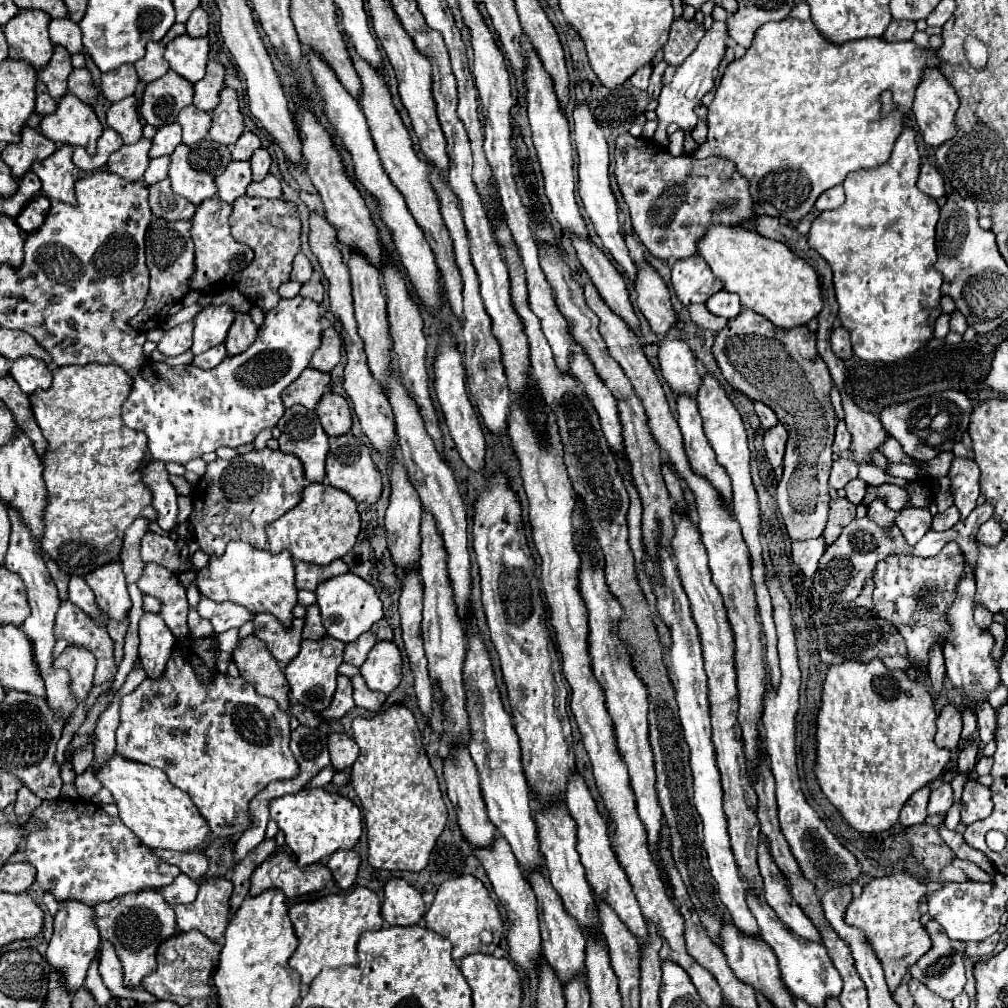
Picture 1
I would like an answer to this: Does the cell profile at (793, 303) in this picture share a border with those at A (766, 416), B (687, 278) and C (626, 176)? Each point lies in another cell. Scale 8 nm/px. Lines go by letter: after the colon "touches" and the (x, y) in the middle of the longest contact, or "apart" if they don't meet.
A: apart
B: touches (711, 270)
C: touches (717, 224)

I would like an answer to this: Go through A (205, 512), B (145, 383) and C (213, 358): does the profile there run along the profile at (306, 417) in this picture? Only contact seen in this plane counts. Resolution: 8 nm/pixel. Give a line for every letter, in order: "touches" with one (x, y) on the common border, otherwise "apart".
A: touches (299, 460)
B: touches (281, 417)
C: apart

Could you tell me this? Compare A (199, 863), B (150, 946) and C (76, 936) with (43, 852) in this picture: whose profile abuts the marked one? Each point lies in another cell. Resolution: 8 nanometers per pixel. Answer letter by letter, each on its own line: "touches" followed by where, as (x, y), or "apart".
A: touches (166, 862)
B: touches (125, 894)
C: touches (78, 899)

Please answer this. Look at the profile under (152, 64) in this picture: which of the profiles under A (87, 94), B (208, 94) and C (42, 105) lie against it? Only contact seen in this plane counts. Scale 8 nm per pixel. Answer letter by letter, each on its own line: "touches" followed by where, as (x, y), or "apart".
A: apart
B: apart
C: apart

